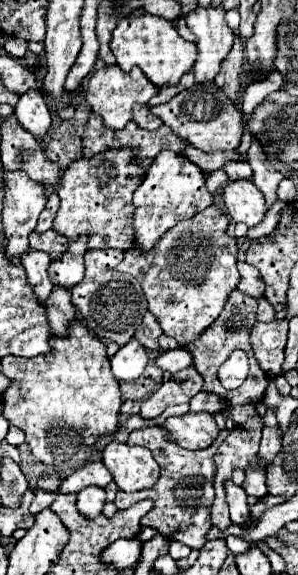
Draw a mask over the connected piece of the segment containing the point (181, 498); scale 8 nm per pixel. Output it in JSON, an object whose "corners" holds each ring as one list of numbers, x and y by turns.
{"corners":[[161,427,135,429,129,435,127,443,147,447,161,467,161,477,159,477,157,485,153,485,147,491,135,491,135,493,129,493,129,495,125,491,117,491,117,499,115,499,117,509,123,511,123,509,131,507,133,503,137,503,139,499,151,499,153,509,143,517,141,525,155,527,155,529,161,531,163,537,181,541,181,543,189,545,191,549,201,549,207,541,207,531,209,531,211,525,197,525,195,519,193,519,197,515,197,505,187,505,187,501,213,501,215,499,215,489,213,489,215,461,213,461,213,455,229,433,230,431,227,429,221,430,217,439,215,439,215,445,211,445,209,449,187,451,179,443,167,439,167,435]]}

